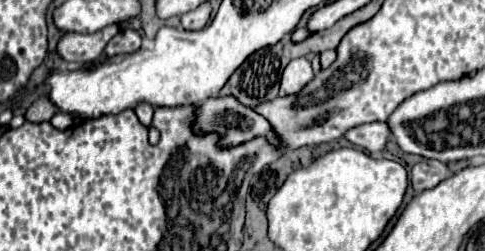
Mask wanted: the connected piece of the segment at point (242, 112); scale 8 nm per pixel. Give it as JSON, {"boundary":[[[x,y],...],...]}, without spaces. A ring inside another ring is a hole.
{"boundary":[[[227,96],[207,98],[201,104],[197,104],[195,106],[195,120],[191,122],[191,132],[199,134],[199,136],[209,134],[209,132],[219,134],[219,148],[239,146],[239,144],[249,142],[251,138],[259,138],[259,136],[267,138],[267,142],[271,142],[271,146],[279,146],[279,134],[275,134],[275,130],[271,130],[271,124],[267,122],[267,118],[263,118],[253,108],[241,104],[237,98],[227,98]],[[221,118],[223,118],[223,124],[221,124]]]}

